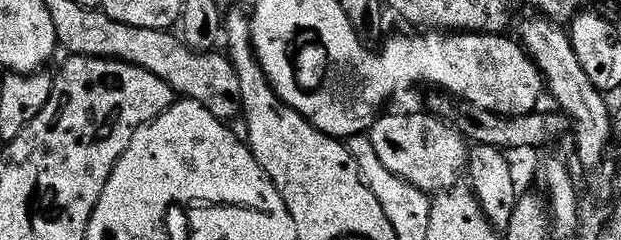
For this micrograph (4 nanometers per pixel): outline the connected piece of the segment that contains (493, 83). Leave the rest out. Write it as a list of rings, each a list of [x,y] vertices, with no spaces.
[[[439,33],[439,41],[429,43],[431,49],[425,65],[427,75],[431,77],[428,84],[430,88],[437,89],[443,87],[450,96],[458,95],[461,99],[466,99],[469,105],[474,108],[481,108],[485,111],[493,111],[501,116],[532,115],[542,105],[541,94],[546,94],[547,84],[541,74],[540,68],[530,59],[529,52],[525,50],[520,42],[505,39],[501,33]]]

